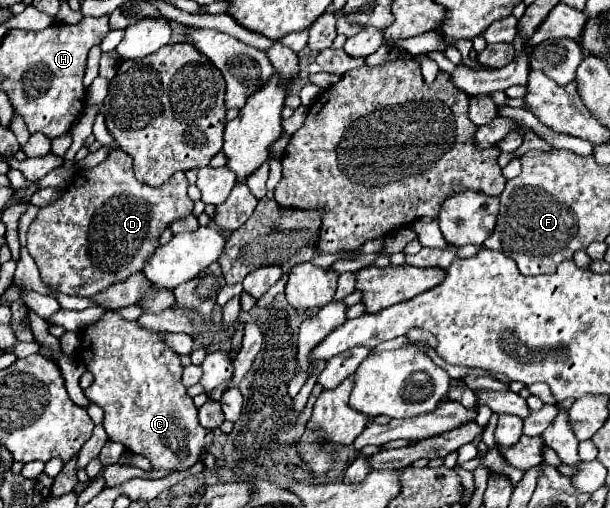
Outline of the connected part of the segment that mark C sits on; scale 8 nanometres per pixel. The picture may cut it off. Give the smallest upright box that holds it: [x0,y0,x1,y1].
[79,311,213,471]

